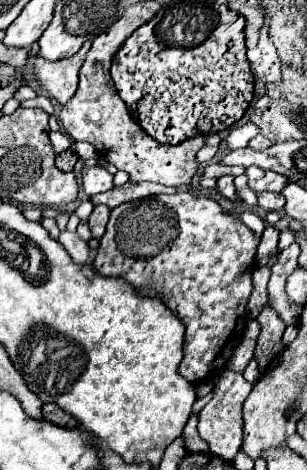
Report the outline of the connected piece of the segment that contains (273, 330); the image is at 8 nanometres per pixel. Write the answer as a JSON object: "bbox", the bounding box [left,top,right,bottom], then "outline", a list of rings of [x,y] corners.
{"bbox":[254,304,286,372],"outline":[[[268,304],[260,312],[258,322],[262,326],[262,332],[258,336],[254,356],[258,360],[260,372],[264,372],[264,370],[272,370],[272,366],[280,364],[280,358],[282,358],[282,352],[284,352],[282,334],[286,330],[286,324],[282,322],[282,318]]]}

